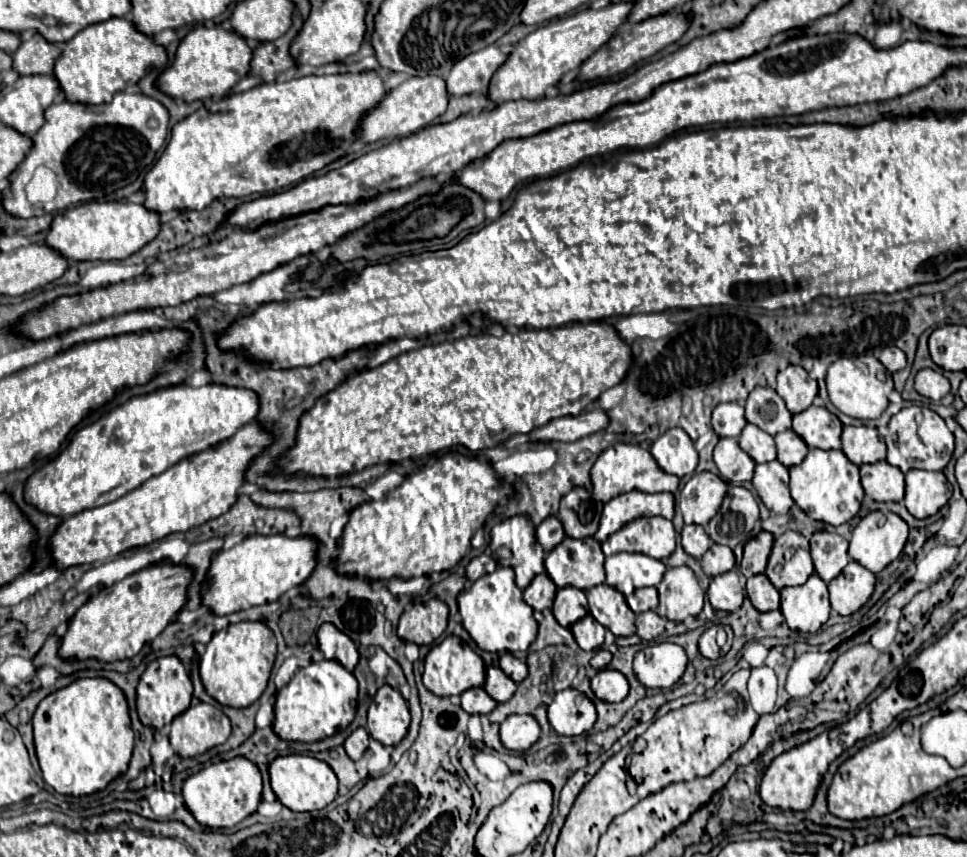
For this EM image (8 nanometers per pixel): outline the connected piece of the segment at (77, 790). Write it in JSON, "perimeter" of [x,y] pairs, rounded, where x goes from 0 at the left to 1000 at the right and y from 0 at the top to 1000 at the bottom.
{"perimeter":[[[108,790],[79,792],[70,802],[64,802],[46,813],[33,837],[35,869],[46,911],[64,928],[93,928],[108,921],[116,909],[130,902],[139,872],[139,853],[134,848],[132,820],[122,799]]]}

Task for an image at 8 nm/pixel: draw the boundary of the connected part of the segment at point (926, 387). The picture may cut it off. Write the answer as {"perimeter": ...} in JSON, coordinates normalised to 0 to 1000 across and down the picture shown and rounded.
{"perimeter":[[[951,431],[945,445],[945,454],[964,468],[972,468],[976,461],[982,459],[982,447],[966,431]]]}

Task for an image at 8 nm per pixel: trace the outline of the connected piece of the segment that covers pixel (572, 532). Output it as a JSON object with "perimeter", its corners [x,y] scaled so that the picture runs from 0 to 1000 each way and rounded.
{"perimeter":[[[594,568],[587,578],[581,580],[577,606],[583,613],[587,627],[604,629],[612,627],[618,620],[620,601],[625,587],[614,582],[614,578],[602,568]]]}

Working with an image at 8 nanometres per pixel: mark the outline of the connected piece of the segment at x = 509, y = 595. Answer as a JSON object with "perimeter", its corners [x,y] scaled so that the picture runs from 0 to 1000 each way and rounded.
{"perimeter":[[[515,662],[511,669],[496,673],[484,690],[474,694],[478,729],[498,760],[534,762],[544,760],[554,743],[556,727],[550,720],[550,708],[541,699],[541,688],[532,680],[527,662]]]}

